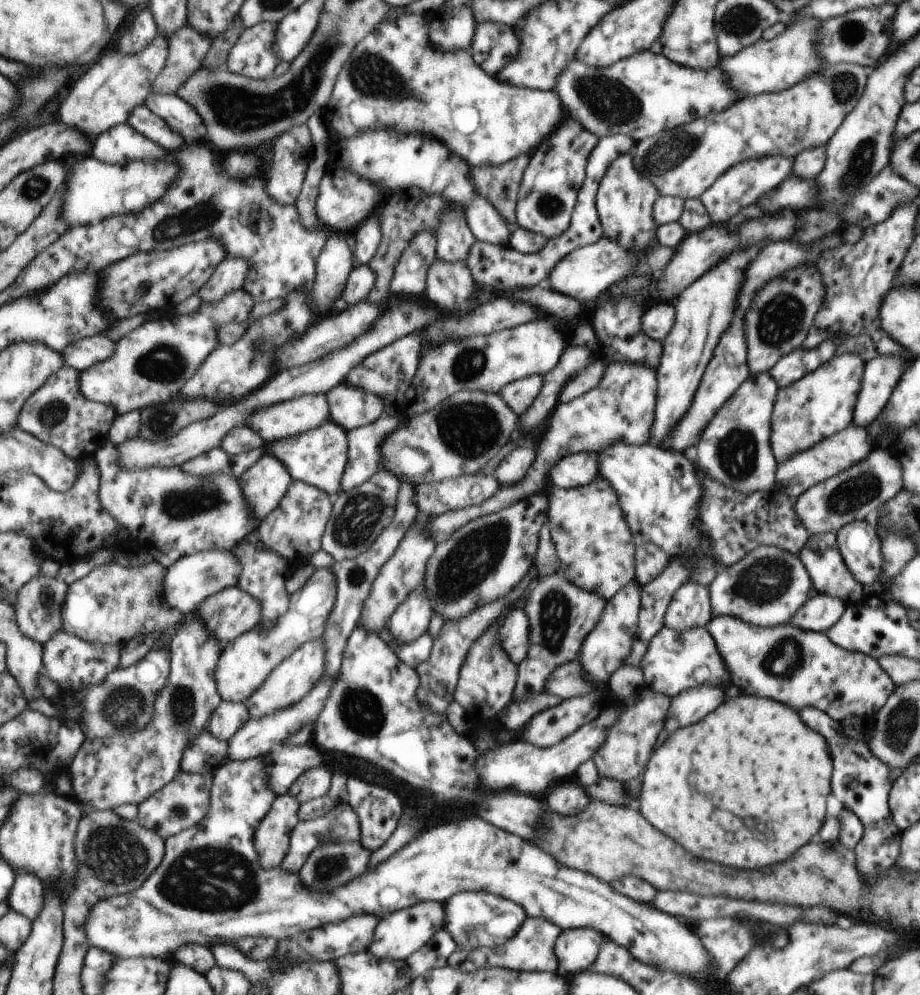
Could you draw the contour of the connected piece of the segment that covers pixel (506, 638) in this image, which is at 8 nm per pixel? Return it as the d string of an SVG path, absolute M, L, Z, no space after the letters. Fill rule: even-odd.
M521 606L508 612L508 616L500 624L498 637L502 649L509 654L509 658L519 664L528 656L530 646L530 622Z

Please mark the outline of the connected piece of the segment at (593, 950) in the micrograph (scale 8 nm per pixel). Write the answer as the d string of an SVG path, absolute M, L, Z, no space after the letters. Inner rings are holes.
M565 929L556 938L557 974L569 978L591 968L601 944L607 939L593 930Z

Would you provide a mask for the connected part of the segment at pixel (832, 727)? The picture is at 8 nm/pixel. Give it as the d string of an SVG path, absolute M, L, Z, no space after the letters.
M806 707L797 711L801 720L814 731L821 730L831 752L833 760L833 774L831 774L831 792L836 796L845 809L849 809L862 824L862 836L855 843L857 870L867 876L871 882L873 874L893 866L899 854L899 840L901 831L893 822L888 805L891 785L887 778L889 767L874 757L865 741L845 734L842 724L833 720L828 714L813 707Z

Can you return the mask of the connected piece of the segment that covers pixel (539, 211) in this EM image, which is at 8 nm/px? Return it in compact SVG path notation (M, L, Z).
M564 116L560 124L529 153L528 166L520 180L514 226L542 234L546 239L555 238L568 228L576 194L584 180L585 165L597 141L596 136L585 130L580 122Z

